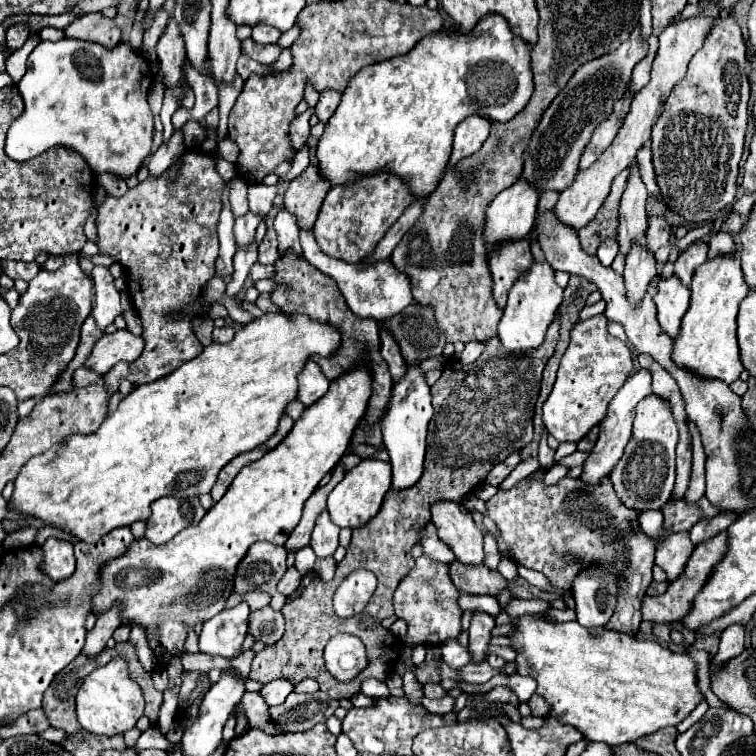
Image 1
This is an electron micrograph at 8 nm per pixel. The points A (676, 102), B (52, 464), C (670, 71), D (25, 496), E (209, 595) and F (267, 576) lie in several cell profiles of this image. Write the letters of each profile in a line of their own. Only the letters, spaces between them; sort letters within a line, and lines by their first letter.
A
B D
C
E
F

